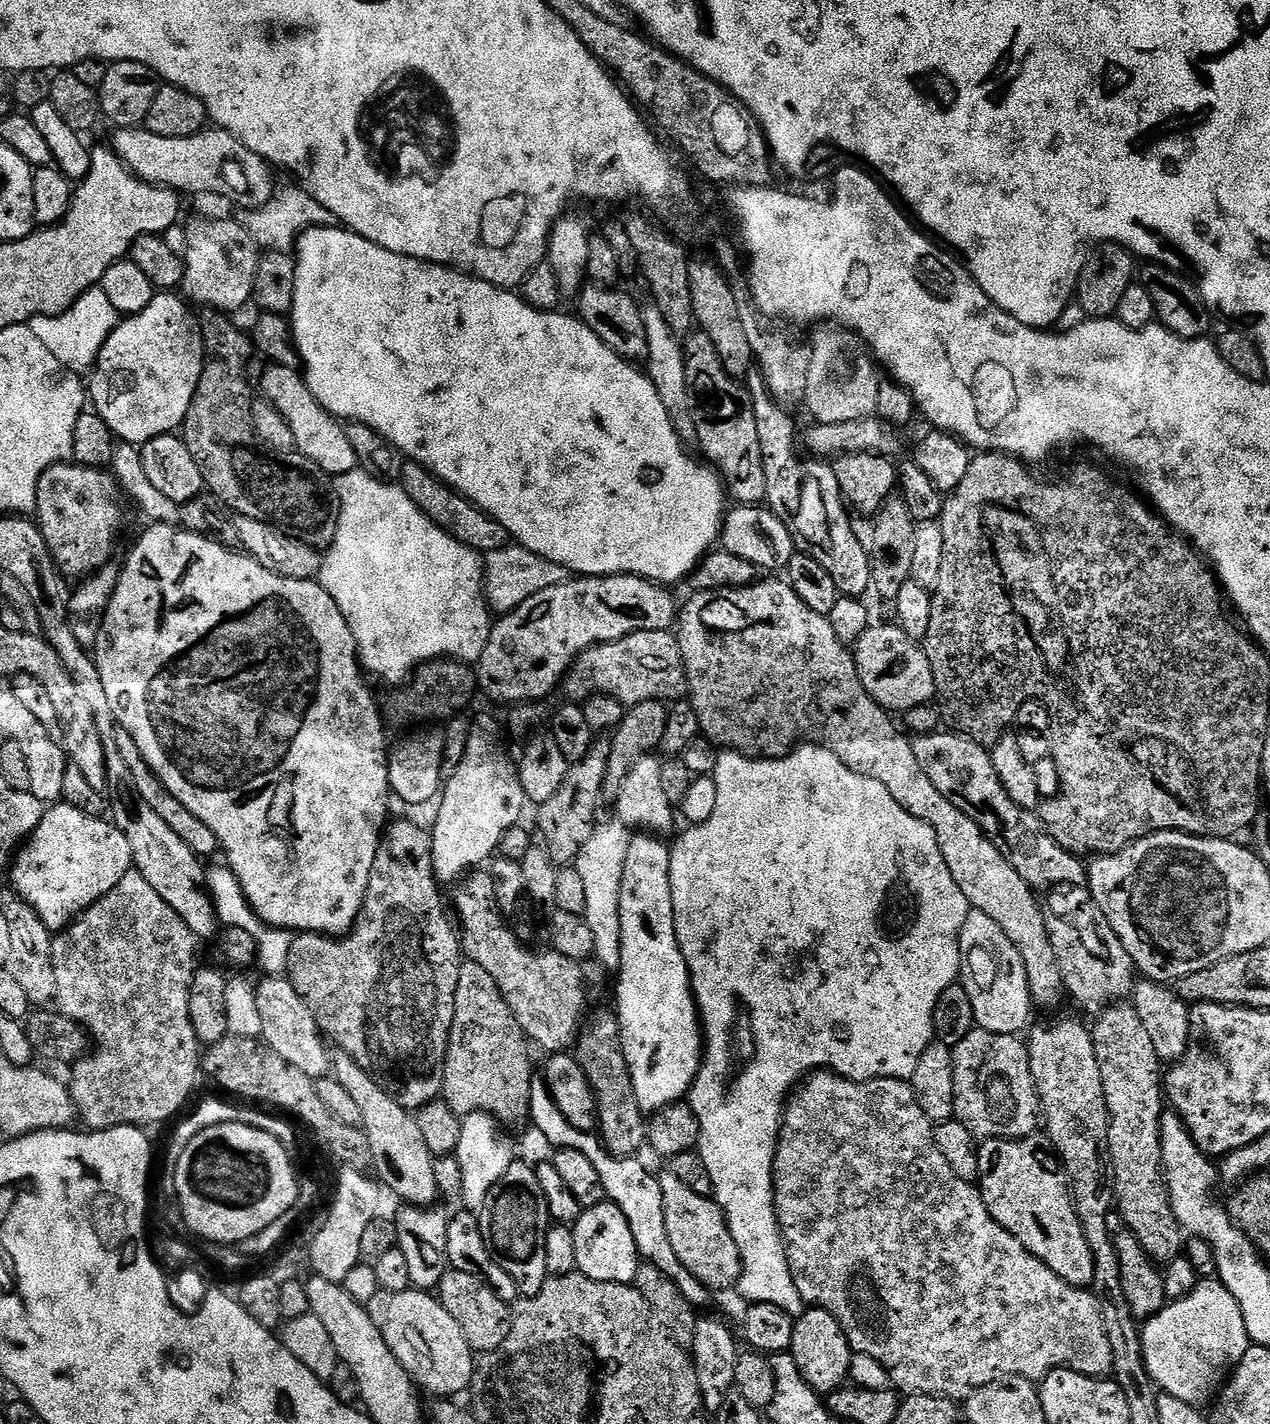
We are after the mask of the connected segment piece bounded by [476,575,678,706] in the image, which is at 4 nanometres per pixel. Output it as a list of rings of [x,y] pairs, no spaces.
[[[636,575],[576,576],[565,579],[565,581],[559,583],[558,586],[550,586],[549,589],[542,590],[541,593],[536,594],[533,598],[527,599],[526,602],[516,608],[515,611],[505,613],[493,623],[486,649],[483,650],[479,659],[476,661],[477,685],[479,691],[483,695],[485,693],[490,699],[496,702],[512,704],[511,706],[530,704],[536,702],[532,700],[540,700],[546,697],[555,687],[557,689],[561,685],[561,682],[567,675],[569,668],[575,663],[577,657],[581,656],[583,652],[588,649],[598,644],[608,644],[610,641],[618,641],[623,637],[629,636],[630,633],[671,631],[678,620],[678,604],[676,608],[676,602],[669,592],[671,591],[665,585],[657,584],[653,580],[646,580]]]

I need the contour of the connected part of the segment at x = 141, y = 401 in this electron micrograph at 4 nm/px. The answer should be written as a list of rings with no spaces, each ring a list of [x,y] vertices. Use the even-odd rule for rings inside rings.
[[[168,290],[157,291],[146,310],[121,319],[113,327],[110,338],[106,338],[96,359],[96,366],[90,373],[91,407],[96,415],[104,419],[113,437],[121,441],[124,439],[128,444],[142,446],[147,440],[175,433],[184,423],[204,373],[204,335],[197,313],[192,313],[193,309],[177,296]]]

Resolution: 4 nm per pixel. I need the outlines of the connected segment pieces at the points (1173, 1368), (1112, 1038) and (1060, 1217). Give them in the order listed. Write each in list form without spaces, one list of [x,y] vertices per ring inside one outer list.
[[[1216,1278],[1201,1279],[1200,1285],[1189,1296],[1165,1304],[1157,1316],[1143,1321],[1140,1337],[1146,1370],[1151,1374],[1157,1389],[1197,1406],[1204,1406],[1208,1399],[1211,1401],[1221,1391],[1222,1385],[1242,1362],[1250,1346],[1242,1310],[1238,1302],[1234,1302],[1234,1294],[1230,1294],[1230,1290],[1226,1290],[1226,1286]]]
[[[1131,1003],[1114,1004],[1095,1020],[1090,1031],[1108,1107],[1108,1149],[1116,1187],[1114,1208],[1124,1219],[1124,1227],[1138,1238],[1142,1250],[1163,1266],[1185,1251],[1186,1233],[1174,1214],[1164,1180],[1160,1120],[1166,1111],[1166,1092],[1162,1087],[1162,1061]]]
[[[1039,1135],[1022,1136],[1018,1140],[985,1140],[980,1144],[980,1196],[986,1202],[986,1210],[1002,1225],[1034,1258],[1041,1260],[1058,1278],[1070,1282],[1075,1288],[1091,1289],[1094,1278],[1094,1254],[1086,1242],[1082,1222],[1076,1213],[1076,1206],[1070,1191],[1070,1181],[1062,1171],[1059,1159],[1047,1156],[1040,1149]]]

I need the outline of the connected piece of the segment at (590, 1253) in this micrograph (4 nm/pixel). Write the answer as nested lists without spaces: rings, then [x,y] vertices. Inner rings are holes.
[[[605,1202],[583,1209],[571,1229],[576,1271],[586,1278],[594,1278],[594,1282],[635,1285],[642,1263],[640,1251],[634,1242],[634,1233],[630,1231],[630,1222],[626,1222],[626,1214],[622,1214],[616,1204]]]

